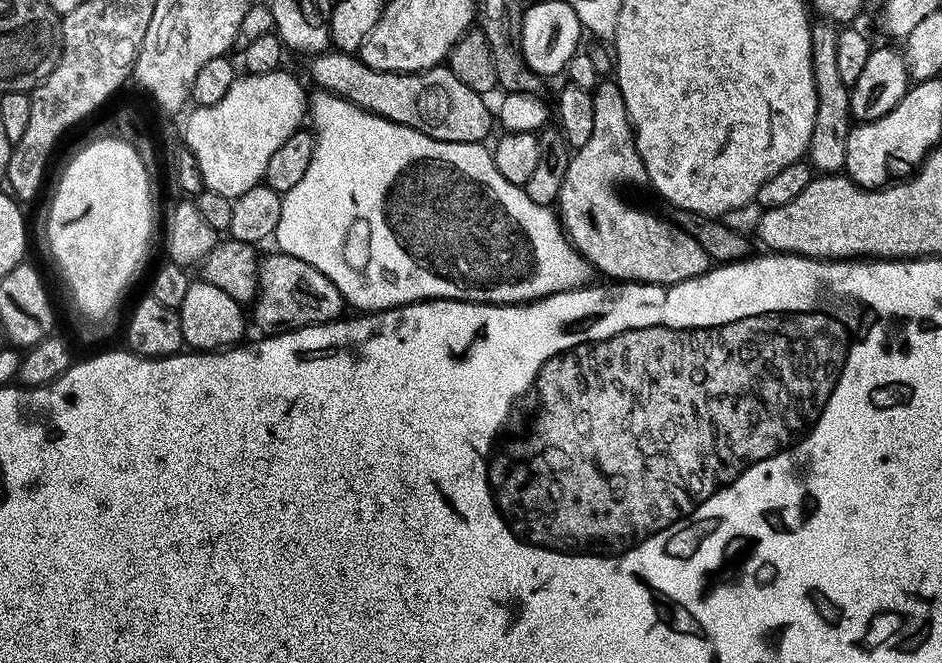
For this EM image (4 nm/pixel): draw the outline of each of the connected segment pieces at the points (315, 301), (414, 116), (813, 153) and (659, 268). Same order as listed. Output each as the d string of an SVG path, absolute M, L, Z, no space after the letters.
M275 254L263 257L258 268L258 291L254 303L250 308L250 316L256 319L256 324L268 334L275 334L281 330L305 328L311 324L329 324L332 320L339 320L345 315L346 301L344 296L322 274L322 270L314 270L310 262L302 262L302 258Z
M328 50L317 55L312 64L312 76L321 84L321 89L335 94L341 98L347 98L360 108L384 116L387 120L393 120L395 124L406 124L410 128L419 128L420 131L433 136L436 140L446 142L462 142L463 144L479 144L487 141L488 131L494 126L494 116L488 113L484 105L485 97L481 93L470 90L466 82L459 80L452 73L451 67L437 66L423 72L379 72L373 68L367 68L363 60L355 55L339 50Z
M818 18L810 26L812 77L815 82L816 110L814 130L808 143L807 157L813 169L820 174L839 173L845 164L846 142L852 129L851 91L842 82L837 66L837 38L839 25L832 20Z
M608 78L608 80L601 79L597 83L592 92L592 101L594 102L594 134L590 134L590 139L587 140L586 146L575 149L571 153L568 161L568 169L566 170L566 178L562 182L562 190L560 191L560 199L558 201L558 219L564 229L565 236L571 240L572 245L576 247L577 252L581 256L585 256L588 263L592 265L597 273L605 272L605 277L611 278L616 282L635 282L638 284L662 284L671 286L673 284L680 284L684 280L693 280L696 276L701 276L702 273L708 271L710 261L706 250L702 250L702 246L698 246L698 242L694 242L694 238L690 238L690 234L686 234L686 230L682 230L677 224L672 223L671 219L660 216L655 216L652 212L643 212L640 208L635 208L632 204L627 204L622 197L616 193L616 184L624 184L628 180L628 176L644 176L644 163L636 149L636 136L632 132L632 123L628 117L626 110L626 98L622 98L622 90L616 85L615 79Z

